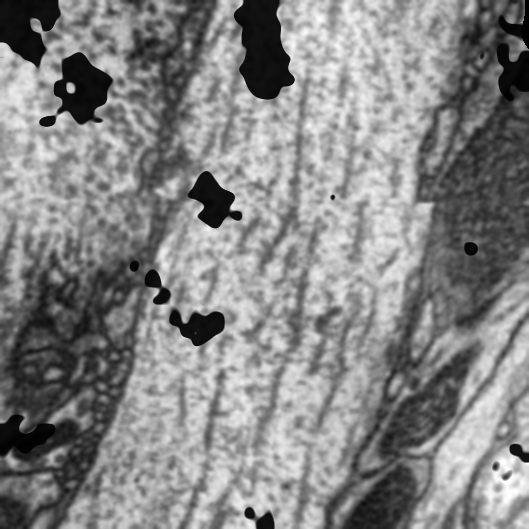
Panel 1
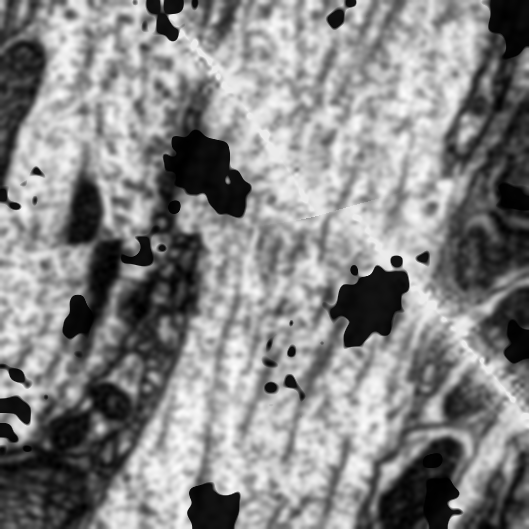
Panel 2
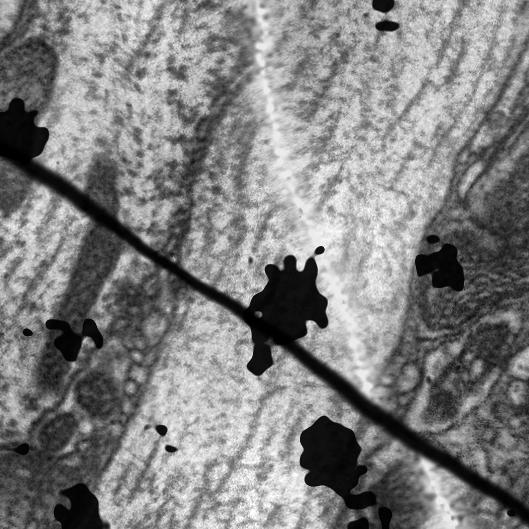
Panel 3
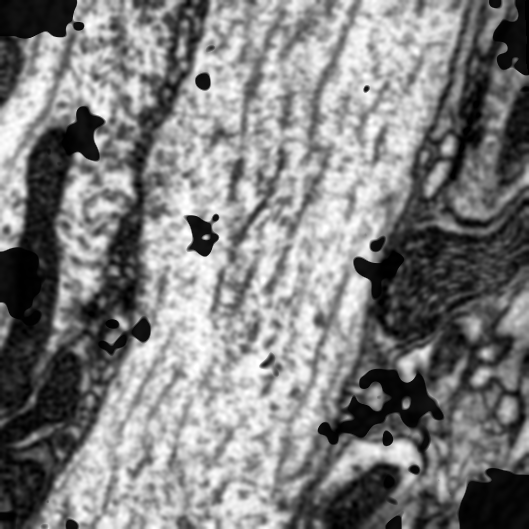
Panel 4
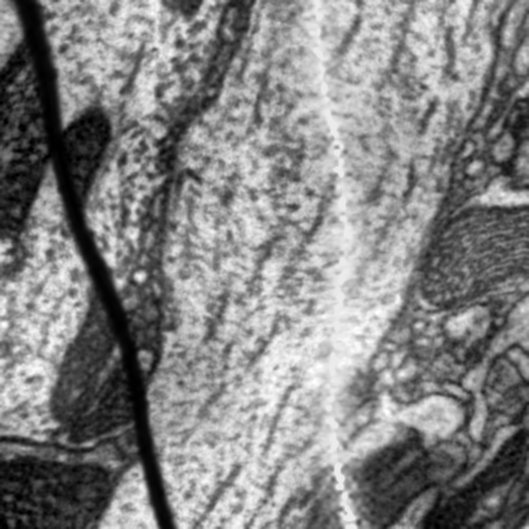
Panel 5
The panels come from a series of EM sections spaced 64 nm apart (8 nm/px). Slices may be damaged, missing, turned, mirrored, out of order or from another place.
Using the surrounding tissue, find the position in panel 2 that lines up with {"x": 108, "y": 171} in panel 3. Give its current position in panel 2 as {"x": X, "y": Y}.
{"x": 93, "y": 159}

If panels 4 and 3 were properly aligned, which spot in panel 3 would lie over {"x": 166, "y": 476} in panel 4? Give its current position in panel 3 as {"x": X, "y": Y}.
{"x": 218, "y": 461}

